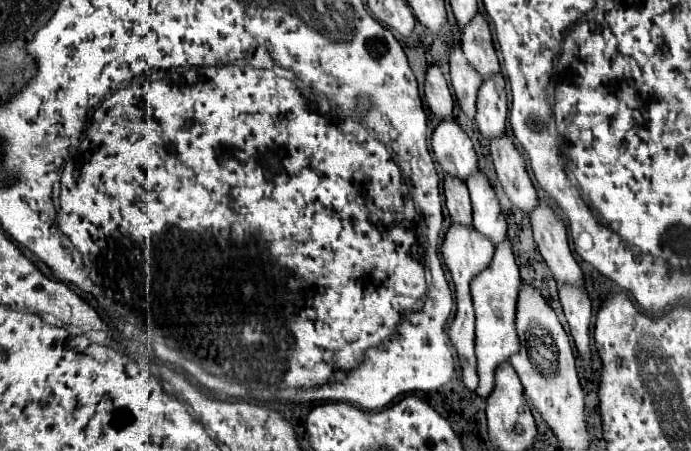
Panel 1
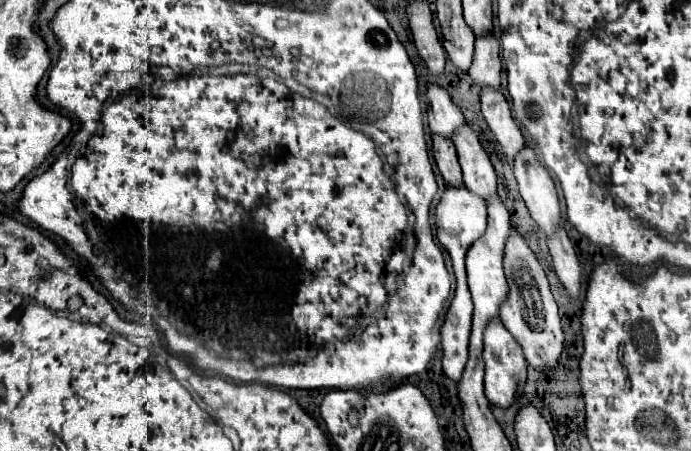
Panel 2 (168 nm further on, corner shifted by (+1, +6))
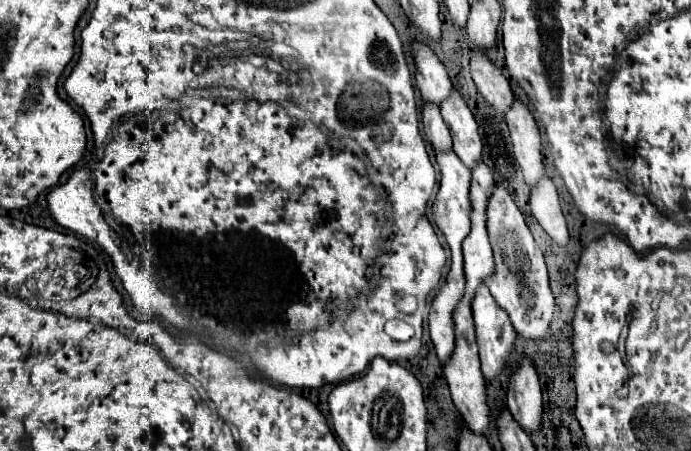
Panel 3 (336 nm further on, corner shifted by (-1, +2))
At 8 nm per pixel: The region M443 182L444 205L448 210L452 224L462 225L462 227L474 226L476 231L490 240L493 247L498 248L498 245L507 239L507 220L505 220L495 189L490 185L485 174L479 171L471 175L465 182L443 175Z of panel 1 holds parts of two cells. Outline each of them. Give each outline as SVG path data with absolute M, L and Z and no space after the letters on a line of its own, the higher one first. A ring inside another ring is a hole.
M481 171L465 181L473 209L473 226L498 248L507 239L507 220L497 199L495 189Z
M443 175L443 182L444 205L452 224L473 226L473 209L466 182L448 175Z

